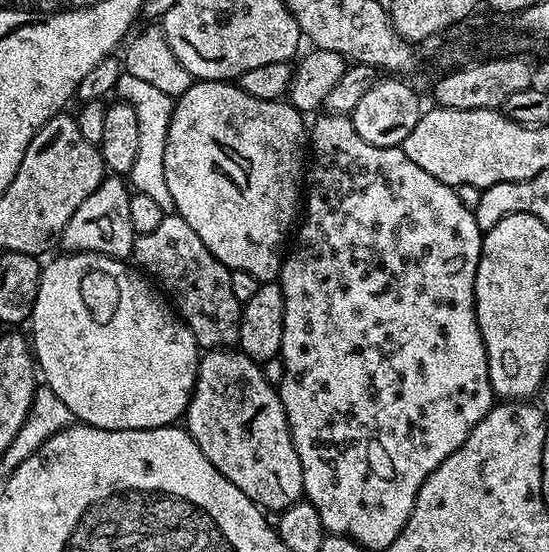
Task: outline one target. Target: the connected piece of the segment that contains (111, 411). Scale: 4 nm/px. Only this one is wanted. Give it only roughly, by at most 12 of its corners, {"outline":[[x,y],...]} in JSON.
{"outline":[[64,253],[42,381],[102,430],[178,423],[201,347],[138,269]]}

